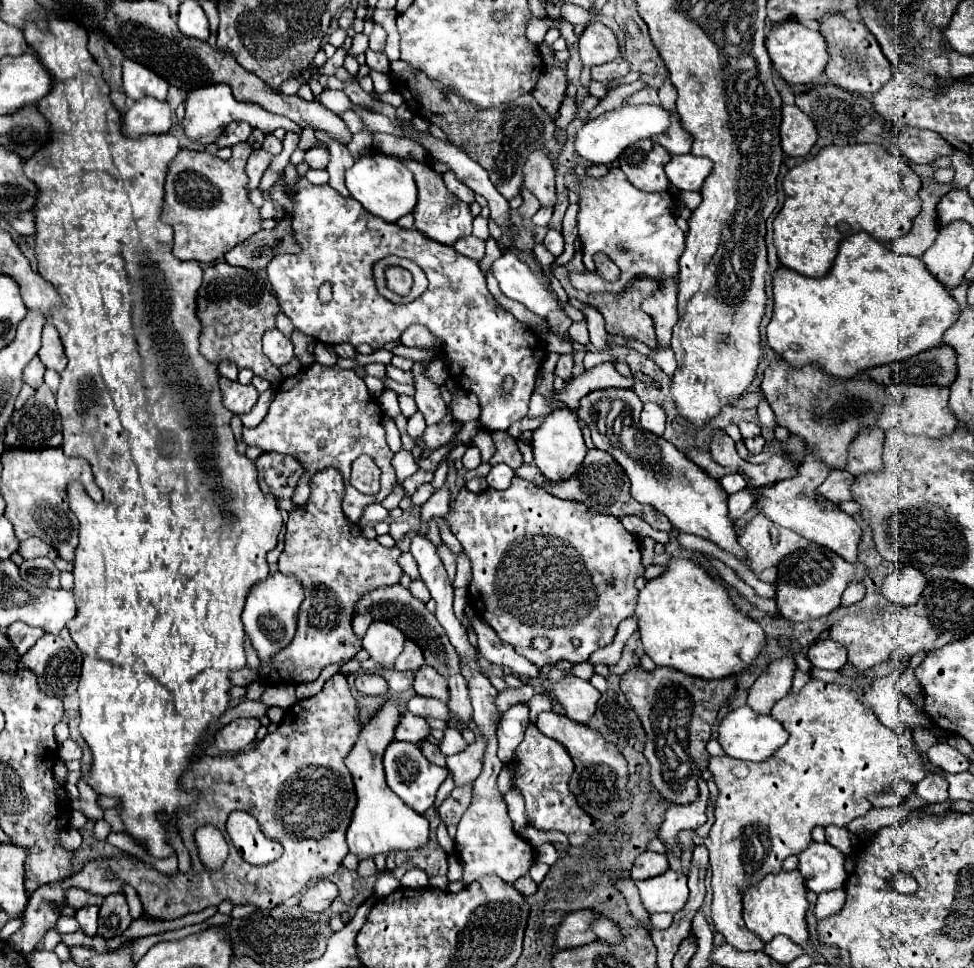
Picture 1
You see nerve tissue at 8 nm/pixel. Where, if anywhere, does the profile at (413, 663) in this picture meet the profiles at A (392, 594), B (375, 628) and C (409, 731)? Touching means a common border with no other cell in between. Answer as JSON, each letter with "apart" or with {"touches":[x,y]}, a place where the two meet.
{"A":{"touches":[418,647]},"B":{"touches":[399,653]},"C":"apart"}

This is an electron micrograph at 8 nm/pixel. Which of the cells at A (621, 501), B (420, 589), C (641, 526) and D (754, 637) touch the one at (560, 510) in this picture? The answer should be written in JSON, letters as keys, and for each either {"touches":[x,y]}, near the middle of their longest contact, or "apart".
{"A":{"touches":[583,504]},"B":"apart","C":{"touches":[627,530]},"D":{"touches":[636,602]}}

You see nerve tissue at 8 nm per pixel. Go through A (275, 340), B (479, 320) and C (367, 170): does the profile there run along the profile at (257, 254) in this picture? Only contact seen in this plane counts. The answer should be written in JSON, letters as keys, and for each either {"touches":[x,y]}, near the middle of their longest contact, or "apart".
{"A":"apart","B":{"touches":[294,241]},"C":"apart"}

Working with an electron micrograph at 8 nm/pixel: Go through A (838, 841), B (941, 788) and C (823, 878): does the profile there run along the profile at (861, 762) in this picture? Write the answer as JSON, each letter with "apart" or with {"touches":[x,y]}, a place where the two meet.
{"A":{"touches":[835,825]},"B":{"touches":[922,778]},"C":{"touches":[806,848]}}

